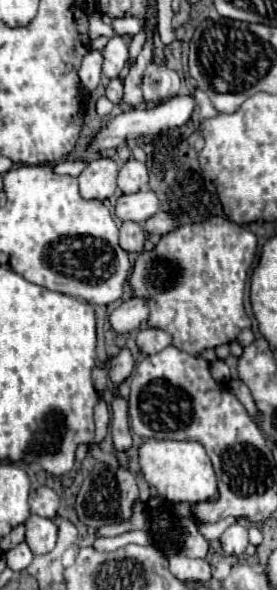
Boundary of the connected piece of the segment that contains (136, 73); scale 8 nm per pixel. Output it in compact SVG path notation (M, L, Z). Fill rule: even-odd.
M147 39L141 53L137 55L135 63L129 67L129 73L125 77L125 103L127 105L139 105L143 103L143 95L141 95L141 81L143 81L143 71L147 69L147 65L153 59L153 39Z

